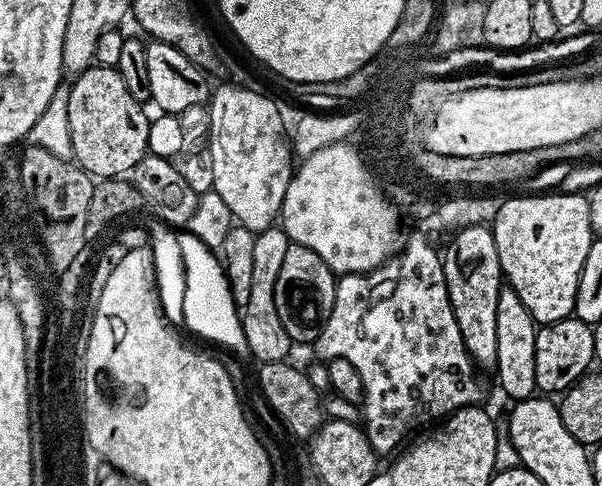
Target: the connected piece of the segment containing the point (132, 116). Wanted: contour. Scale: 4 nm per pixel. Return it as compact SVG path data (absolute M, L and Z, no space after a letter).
M93 64L83 72L76 74L70 84L68 95L68 126L71 127L71 143L73 157L89 176L105 180L107 178L120 178L130 174L141 158L148 152L150 141L150 114L144 110L144 104L137 101L123 81L120 72L110 65Z

